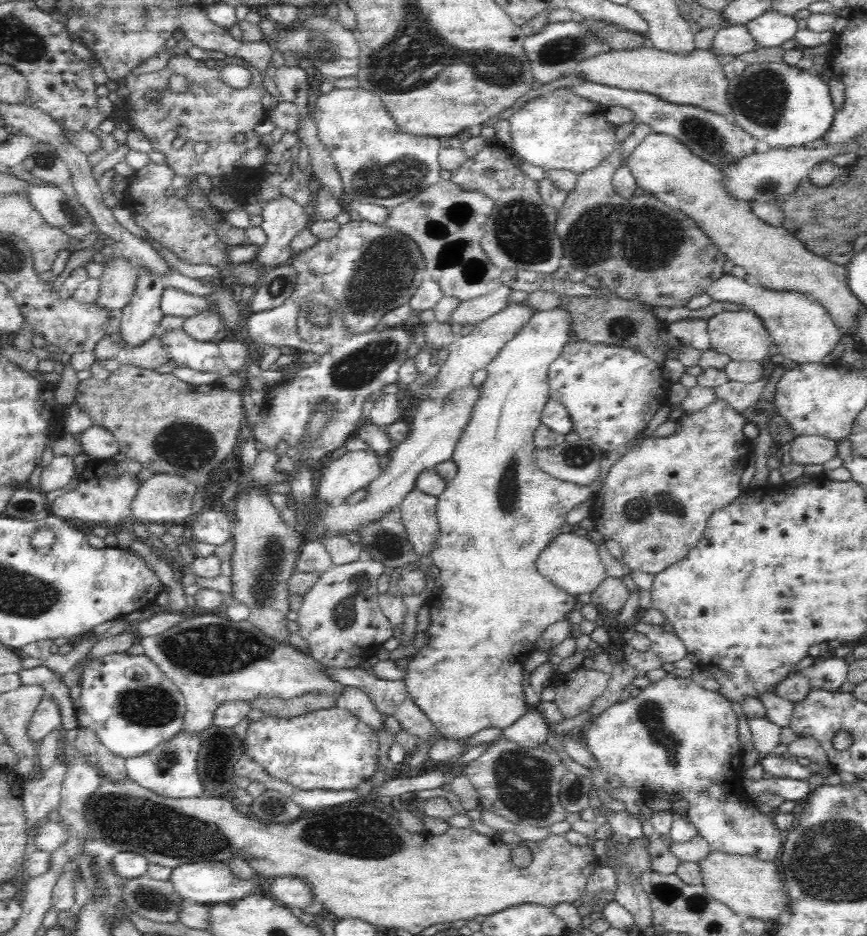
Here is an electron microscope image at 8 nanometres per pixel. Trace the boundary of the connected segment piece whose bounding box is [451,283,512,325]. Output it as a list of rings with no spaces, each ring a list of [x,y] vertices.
[[[504,283],[500,284],[494,292],[488,292],[484,296],[461,302],[451,314],[451,320],[458,324],[476,324],[482,322],[497,312],[504,310],[510,303],[512,289]]]

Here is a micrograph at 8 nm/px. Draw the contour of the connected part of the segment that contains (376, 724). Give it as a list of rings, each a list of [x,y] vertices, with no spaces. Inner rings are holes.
[[[347,686],[343,695],[337,700],[337,706],[348,709],[354,716],[370,726],[376,734],[386,727],[385,717],[370,702],[368,695],[362,689]]]

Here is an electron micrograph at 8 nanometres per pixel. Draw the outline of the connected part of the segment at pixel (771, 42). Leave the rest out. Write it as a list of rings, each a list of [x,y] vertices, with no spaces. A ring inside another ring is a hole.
[[[769,11],[747,23],[754,41],[760,47],[780,47],[781,44],[795,38],[800,29],[794,16],[782,14],[778,11]]]

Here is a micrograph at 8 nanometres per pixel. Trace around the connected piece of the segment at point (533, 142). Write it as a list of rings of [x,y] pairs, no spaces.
[[[571,87],[556,88],[548,94],[528,100],[522,108],[510,116],[511,149],[523,162],[543,168],[546,172],[566,169],[578,175],[582,174],[606,162],[615,148],[621,144],[617,139],[616,124],[608,123],[604,113],[605,109],[600,103],[578,96]]]

